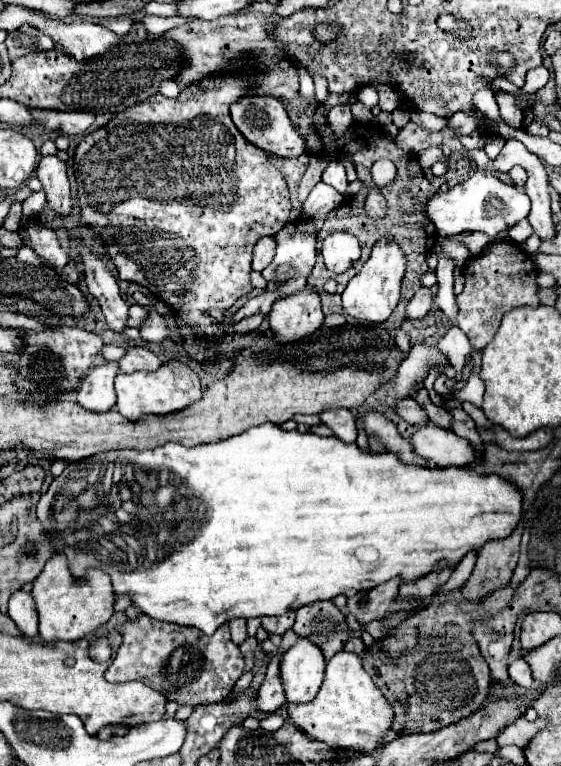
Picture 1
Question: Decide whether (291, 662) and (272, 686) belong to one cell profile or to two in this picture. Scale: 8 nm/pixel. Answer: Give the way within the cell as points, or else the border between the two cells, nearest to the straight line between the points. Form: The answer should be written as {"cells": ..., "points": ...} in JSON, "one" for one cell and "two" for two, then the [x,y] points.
{"cells":"two","points":[[281,655],[280,679],[282,680],[282,685],[286,696],[285,705]]}

